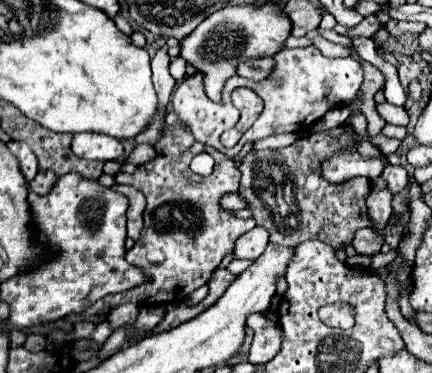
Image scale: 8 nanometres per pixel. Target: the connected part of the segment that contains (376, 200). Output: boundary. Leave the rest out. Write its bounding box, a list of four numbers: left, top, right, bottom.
[366,185,392,233]

